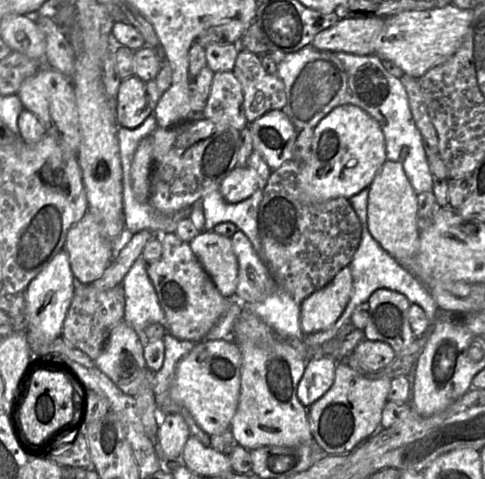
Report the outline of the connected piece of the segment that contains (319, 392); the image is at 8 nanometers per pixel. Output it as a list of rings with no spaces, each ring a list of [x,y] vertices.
[[[316,357],[307,364],[297,387],[297,397],[303,406],[309,407],[332,387],[336,361],[330,357]]]

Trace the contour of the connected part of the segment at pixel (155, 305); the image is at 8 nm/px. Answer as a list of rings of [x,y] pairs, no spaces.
[[[140,255],[122,282],[125,296],[124,321],[139,336],[152,323],[159,323],[167,328],[165,314],[147,274],[147,265]]]

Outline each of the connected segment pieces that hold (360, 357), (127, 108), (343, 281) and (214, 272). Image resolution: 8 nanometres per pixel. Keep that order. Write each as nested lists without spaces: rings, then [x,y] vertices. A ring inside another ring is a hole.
[[[367,339],[359,342],[353,352],[360,366],[370,373],[384,369],[397,357],[388,343]]]
[[[134,75],[121,81],[113,110],[118,127],[134,129],[140,126],[153,113],[147,101],[145,83]]]
[[[349,265],[324,288],[308,296],[300,306],[300,326],[305,333],[329,329],[345,310],[353,284]]]
[[[213,230],[201,231],[189,244],[221,295],[225,298],[234,298],[238,262],[231,238],[219,235]]]

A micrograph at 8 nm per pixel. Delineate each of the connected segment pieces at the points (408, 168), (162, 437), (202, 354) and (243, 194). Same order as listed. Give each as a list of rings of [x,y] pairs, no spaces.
[[[309,44],[288,53],[277,65],[277,73],[285,88],[286,103],[282,111],[299,132],[316,125],[334,108],[355,105],[374,118],[385,138],[386,159],[400,162],[416,195],[432,192],[430,170],[421,133],[415,125],[406,90],[400,79],[389,73],[376,54],[356,55],[316,49]]]
[[[169,413],[161,418],[157,442],[166,461],[181,458],[185,443],[190,437],[189,428],[184,417],[179,413]]]
[[[231,338],[197,341],[177,365],[170,388],[171,399],[189,411],[197,425],[209,436],[231,426],[240,395],[241,353]]]
[[[236,167],[219,185],[219,191],[228,203],[241,202],[249,198],[258,188],[258,180],[245,167]]]

